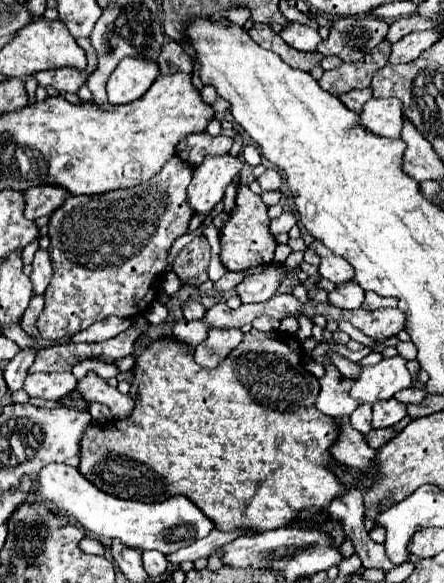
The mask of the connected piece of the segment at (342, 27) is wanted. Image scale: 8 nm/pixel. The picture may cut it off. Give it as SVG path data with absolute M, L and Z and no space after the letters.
M338 18L330 30L328 40L318 46L318 52L322 52L324 56L338 56L344 62L360 60L386 38L388 28L390 26L382 18Z

